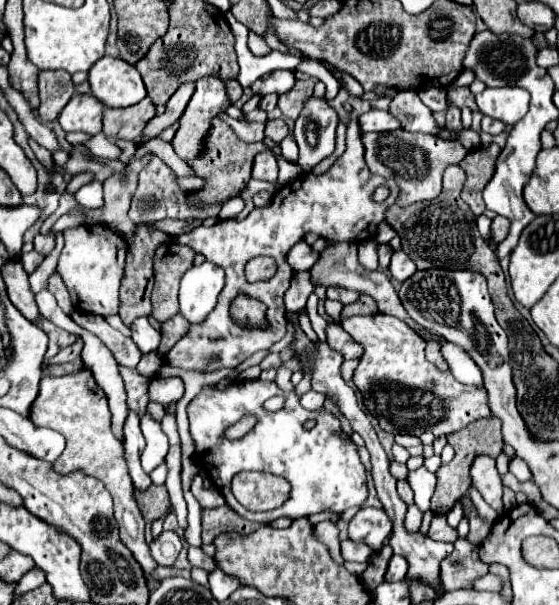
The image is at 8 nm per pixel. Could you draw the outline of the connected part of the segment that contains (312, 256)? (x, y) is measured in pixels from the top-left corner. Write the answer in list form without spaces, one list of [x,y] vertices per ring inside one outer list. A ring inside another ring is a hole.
[[[302,241],[290,249],[288,263],[294,271],[304,271],[304,269],[310,269],[318,261],[318,255],[320,255],[318,251],[314,251],[306,241]]]

